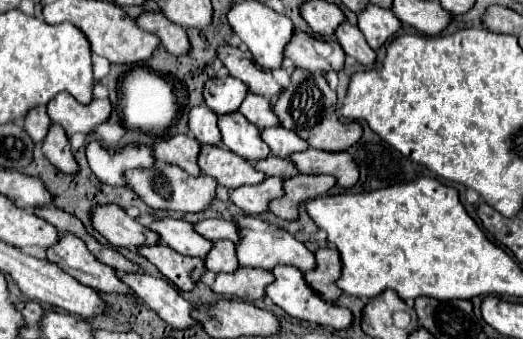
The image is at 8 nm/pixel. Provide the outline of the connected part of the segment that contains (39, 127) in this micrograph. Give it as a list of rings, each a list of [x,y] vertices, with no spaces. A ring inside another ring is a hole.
[[[34,106],[24,116],[24,130],[28,132],[28,136],[34,142],[42,142],[44,140],[44,134],[48,134],[50,124],[52,122],[50,122],[50,118],[46,114],[46,106]]]

